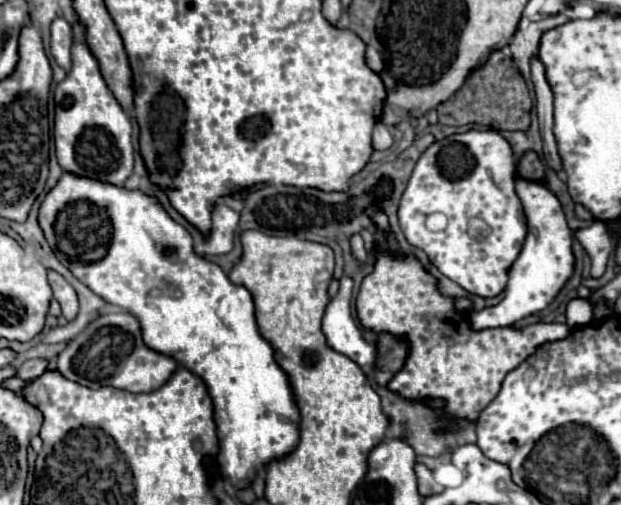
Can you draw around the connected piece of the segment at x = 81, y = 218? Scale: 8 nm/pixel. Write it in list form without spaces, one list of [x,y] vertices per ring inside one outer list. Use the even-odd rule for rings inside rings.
[[[63,172],[61,178],[57,180],[57,184],[45,194],[45,200],[41,202],[39,206],[39,226],[51,246],[51,250],[55,252],[55,256],[59,258],[59,262],[63,266],[67,266],[71,270],[71,274],[81,280],[83,284],[87,284],[97,296],[101,296],[105,302],[109,304],[115,304],[119,308],[125,308],[127,312],[131,312],[133,316],[137,316],[139,324],[141,324],[141,334],[143,334],[143,342],[155,350],[155,352],[161,352],[165,356],[171,356],[173,360],[179,360],[189,372],[197,374],[205,386],[207,386],[207,392],[213,400],[213,414],[215,414],[215,424],[217,424],[217,438],[219,438],[219,456],[217,456],[217,462],[219,462],[219,474],[229,480],[235,488],[245,488],[251,484],[251,480],[255,478],[257,474],[257,466],[259,464],[267,464],[275,458],[281,458],[285,454],[289,454],[295,444],[299,442],[299,412],[297,412],[297,406],[293,402],[293,394],[291,394],[291,386],[289,386],[289,380],[287,380],[287,374],[279,368],[279,364],[275,362],[275,356],[273,356],[273,348],[267,340],[263,340],[263,336],[259,334],[257,330],[257,324],[255,324],[255,310],[253,310],[253,298],[249,294],[249,290],[245,286],[237,286],[233,284],[225,272],[215,264],[215,262],[209,262],[207,258],[195,254],[193,250],[193,238],[191,234],[187,232],[185,226],[181,226],[179,222],[175,222],[167,212],[165,208],[159,204],[157,198],[141,192],[141,190],[127,190],[123,186],[115,186],[115,184],[109,184],[109,182],[101,182],[101,180],[93,180],[93,178],[85,178],[85,176],[77,176],[73,172]],[[79,258],[101,258],[97,262],[83,262]],[[163,282],[175,282],[181,290],[181,298],[171,298],[167,294],[163,296],[151,296],[149,294],[149,288],[151,286],[163,286]]]

